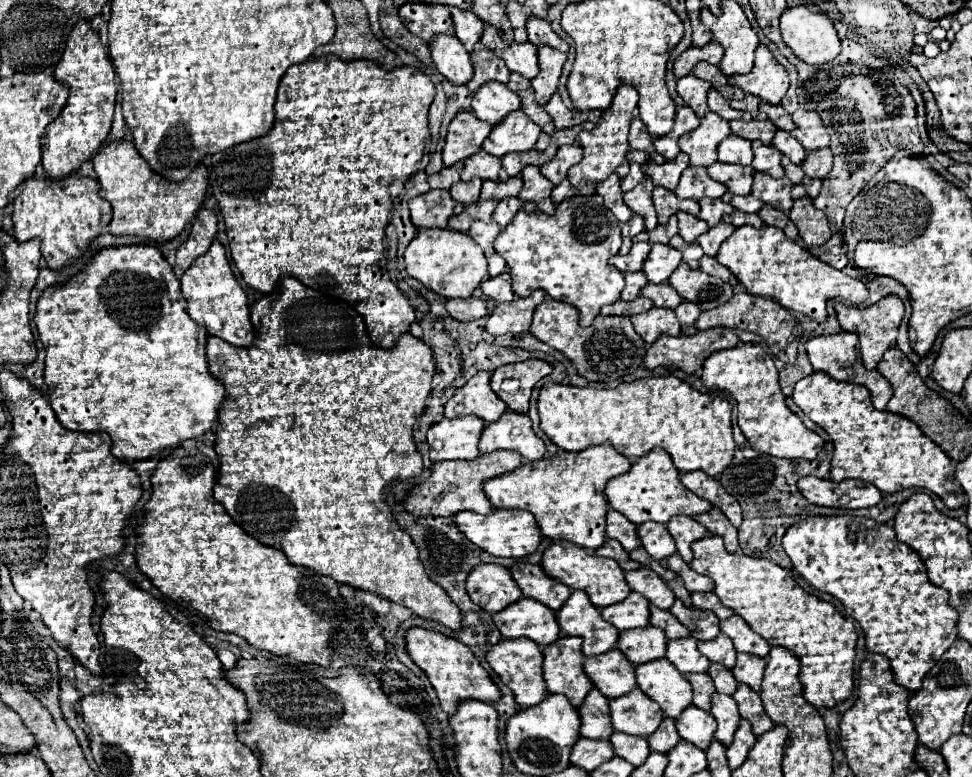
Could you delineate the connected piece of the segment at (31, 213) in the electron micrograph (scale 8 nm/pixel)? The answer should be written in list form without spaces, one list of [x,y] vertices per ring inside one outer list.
[[[73,174],[59,182],[43,178],[27,180],[21,194],[13,202],[13,228],[17,242],[41,238],[41,254],[51,270],[73,266],[89,244],[107,228],[113,210],[111,204],[99,196],[99,184],[93,178]]]

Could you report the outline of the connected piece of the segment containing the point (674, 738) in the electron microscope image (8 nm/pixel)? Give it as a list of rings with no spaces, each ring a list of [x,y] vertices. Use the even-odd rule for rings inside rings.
[[[663,718],[661,728],[657,728],[657,732],[653,732],[653,736],[647,738],[647,742],[653,752],[669,752],[671,748],[675,748],[681,742],[681,736],[675,728],[675,720]]]

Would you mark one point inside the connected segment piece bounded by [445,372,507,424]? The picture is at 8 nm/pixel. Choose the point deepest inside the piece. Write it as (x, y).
(476, 397)

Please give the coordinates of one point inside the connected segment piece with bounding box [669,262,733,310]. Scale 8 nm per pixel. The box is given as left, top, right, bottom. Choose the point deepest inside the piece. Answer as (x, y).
(693, 285)

